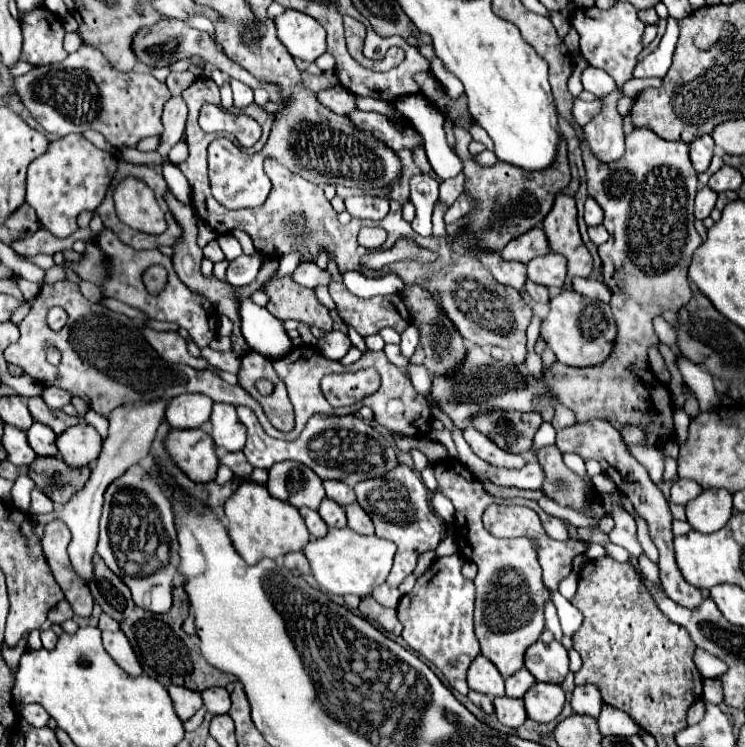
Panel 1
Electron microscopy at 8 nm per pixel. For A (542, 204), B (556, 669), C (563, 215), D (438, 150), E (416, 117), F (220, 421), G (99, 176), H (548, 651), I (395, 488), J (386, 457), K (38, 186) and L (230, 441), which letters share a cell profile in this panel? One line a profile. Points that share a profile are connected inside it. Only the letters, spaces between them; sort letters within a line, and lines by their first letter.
A
B H
C
D E
F L
G K
I
J

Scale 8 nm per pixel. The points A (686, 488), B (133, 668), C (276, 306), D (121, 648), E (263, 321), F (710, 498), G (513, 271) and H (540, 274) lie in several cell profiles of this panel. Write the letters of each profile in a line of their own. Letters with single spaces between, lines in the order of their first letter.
A
B D
C
E
F
G
H

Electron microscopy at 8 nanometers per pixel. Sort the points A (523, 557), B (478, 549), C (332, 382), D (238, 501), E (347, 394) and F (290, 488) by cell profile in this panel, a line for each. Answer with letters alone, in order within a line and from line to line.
A B
C E
D
F

